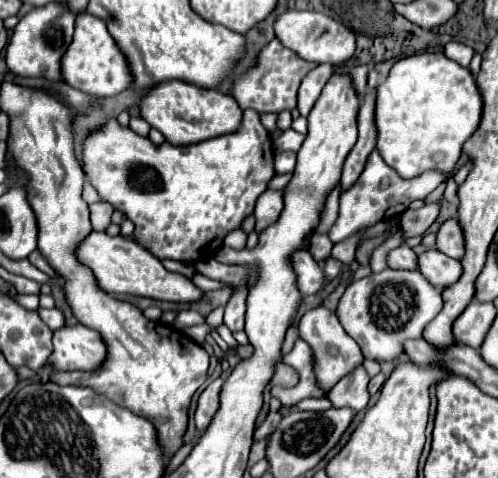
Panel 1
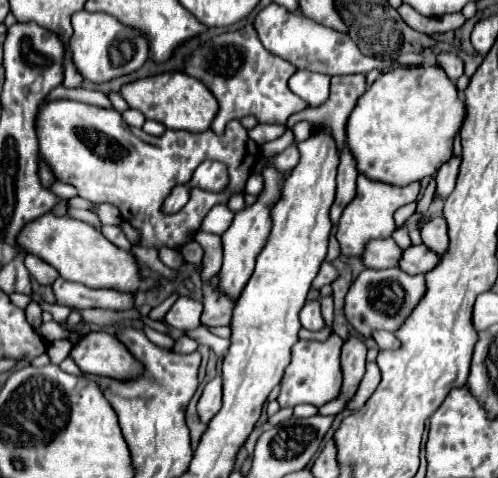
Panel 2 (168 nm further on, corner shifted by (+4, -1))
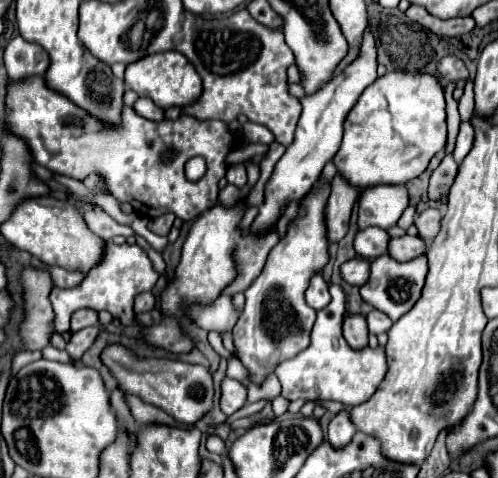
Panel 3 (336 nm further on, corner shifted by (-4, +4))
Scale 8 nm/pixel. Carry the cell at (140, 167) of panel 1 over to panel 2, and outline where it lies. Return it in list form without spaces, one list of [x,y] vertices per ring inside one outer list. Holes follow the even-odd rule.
[[[56,100],[40,108],[38,122],[40,156],[56,174],[58,180],[72,184],[78,194],[92,202],[110,202],[120,210],[122,220],[132,224],[140,232],[136,246],[156,248],[168,246],[172,250],[182,248],[194,240],[194,232],[200,230],[202,220],[216,204],[228,204],[234,194],[244,194],[246,180],[250,178],[260,148],[254,142],[254,160],[250,162],[248,130],[240,120],[228,122],[222,134],[206,130],[204,134],[180,134],[166,130],[160,138],[132,130],[124,124],[122,116],[114,108],[100,108],[76,100]],[[204,160],[218,160],[228,166],[230,184],[222,194],[204,192],[200,188],[190,190],[190,202],[176,214],[162,212],[162,204],[170,190],[178,184],[188,184],[194,170]]]

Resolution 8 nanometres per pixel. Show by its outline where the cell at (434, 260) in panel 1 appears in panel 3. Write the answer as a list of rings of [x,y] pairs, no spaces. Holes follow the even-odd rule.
[[[402,235],[402,237],[392,237],[388,243],[388,255],[396,261],[410,261],[420,253],[426,253],[426,243],[420,237]]]

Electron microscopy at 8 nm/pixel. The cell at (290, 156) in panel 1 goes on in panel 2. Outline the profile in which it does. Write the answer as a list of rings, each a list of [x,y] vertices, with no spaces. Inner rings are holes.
[[[264,166],[262,168],[262,176],[264,176],[264,194],[258,196],[258,202],[254,206],[244,208],[242,212],[238,212],[234,216],[232,226],[222,234],[222,244],[224,244],[224,262],[222,268],[218,272],[218,282],[220,282],[220,290],[224,290],[224,294],[228,294],[228,298],[232,302],[236,302],[246,286],[246,282],[250,280],[252,272],[254,272],[254,262],[258,252],[262,250],[266,236],[270,232],[270,206],[278,202],[280,198],[280,190],[282,190],[282,176],[278,174],[276,168],[272,166]]]

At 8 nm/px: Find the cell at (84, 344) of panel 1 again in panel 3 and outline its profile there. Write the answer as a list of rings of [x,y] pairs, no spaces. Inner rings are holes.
[[[122,345],[106,347],[102,353],[102,361],[112,371],[112,375],[116,377],[116,381],[120,385],[118,393],[110,393],[110,405],[112,405],[114,415],[118,417],[119,425],[124,427],[128,433],[135,433],[135,421],[128,411],[122,391],[134,393],[142,401],[164,409],[176,421],[190,423],[190,425],[200,421],[212,409],[214,383],[212,383],[210,371],[202,365],[190,365],[190,363],[176,361],[176,359],[138,359],[136,355],[132,355],[130,349],[126,349]]]

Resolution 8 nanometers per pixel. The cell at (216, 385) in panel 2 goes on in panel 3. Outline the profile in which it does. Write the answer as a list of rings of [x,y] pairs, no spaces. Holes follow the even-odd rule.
[[[230,377],[224,379],[222,383],[222,399],[220,399],[220,407],[226,415],[232,415],[234,411],[238,411],[242,405],[246,403],[246,387]]]

